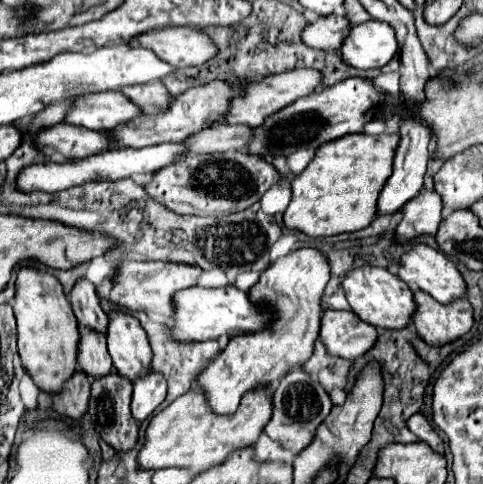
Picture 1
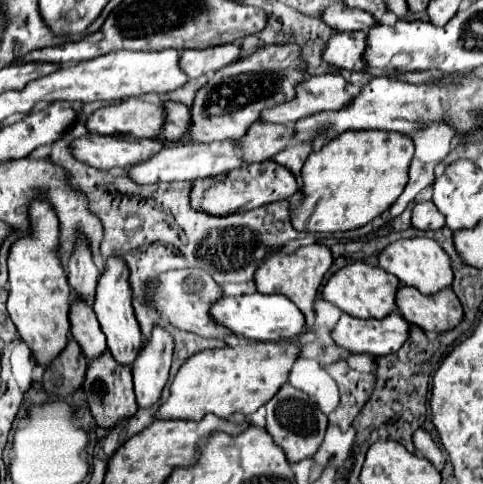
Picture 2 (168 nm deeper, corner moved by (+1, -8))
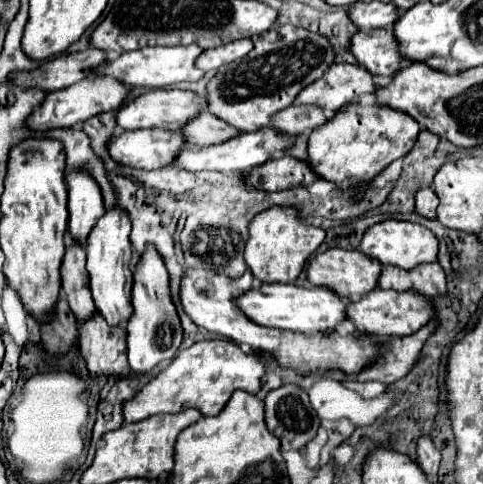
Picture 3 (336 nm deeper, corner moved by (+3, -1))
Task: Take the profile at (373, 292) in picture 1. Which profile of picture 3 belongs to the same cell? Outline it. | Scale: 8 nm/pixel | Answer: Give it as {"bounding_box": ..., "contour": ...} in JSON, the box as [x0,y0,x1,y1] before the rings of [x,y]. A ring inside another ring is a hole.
{"bounding_box":[307,247,383,299],"contour":[[[335,247],[335,249],[327,249],[325,253],[315,255],[309,261],[307,279],[311,285],[327,287],[327,289],[335,291],[339,297],[347,299],[349,295],[367,295],[369,291],[373,291],[377,287],[381,269],[383,269],[383,265],[379,261],[373,261],[371,257],[367,257],[361,251],[345,251],[345,249]]]}

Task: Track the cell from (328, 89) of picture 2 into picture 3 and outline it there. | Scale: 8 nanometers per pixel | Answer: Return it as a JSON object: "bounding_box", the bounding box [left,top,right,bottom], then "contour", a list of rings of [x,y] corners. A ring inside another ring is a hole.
{"bounding_box":[293,65,373,111],"contour":[[[331,65],[319,81],[307,85],[293,105],[317,105],[339,111],[363,93],[373,93],[373,77],[359,65]]]}

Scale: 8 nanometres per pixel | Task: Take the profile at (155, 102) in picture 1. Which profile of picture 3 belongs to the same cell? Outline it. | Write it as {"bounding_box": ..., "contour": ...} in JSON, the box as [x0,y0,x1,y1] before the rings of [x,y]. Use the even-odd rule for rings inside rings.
{"bounding_box":[183,111,239,147],"contour":[[[209,111],[197,113],[183,129],[183,141],[189,147],[203,147],[203,145],[215,145],[221,141],[227,141],[229,137],[237,135],[239,131],[233,129],[231,125],[225,125],[221,119],[213,117]]]}

